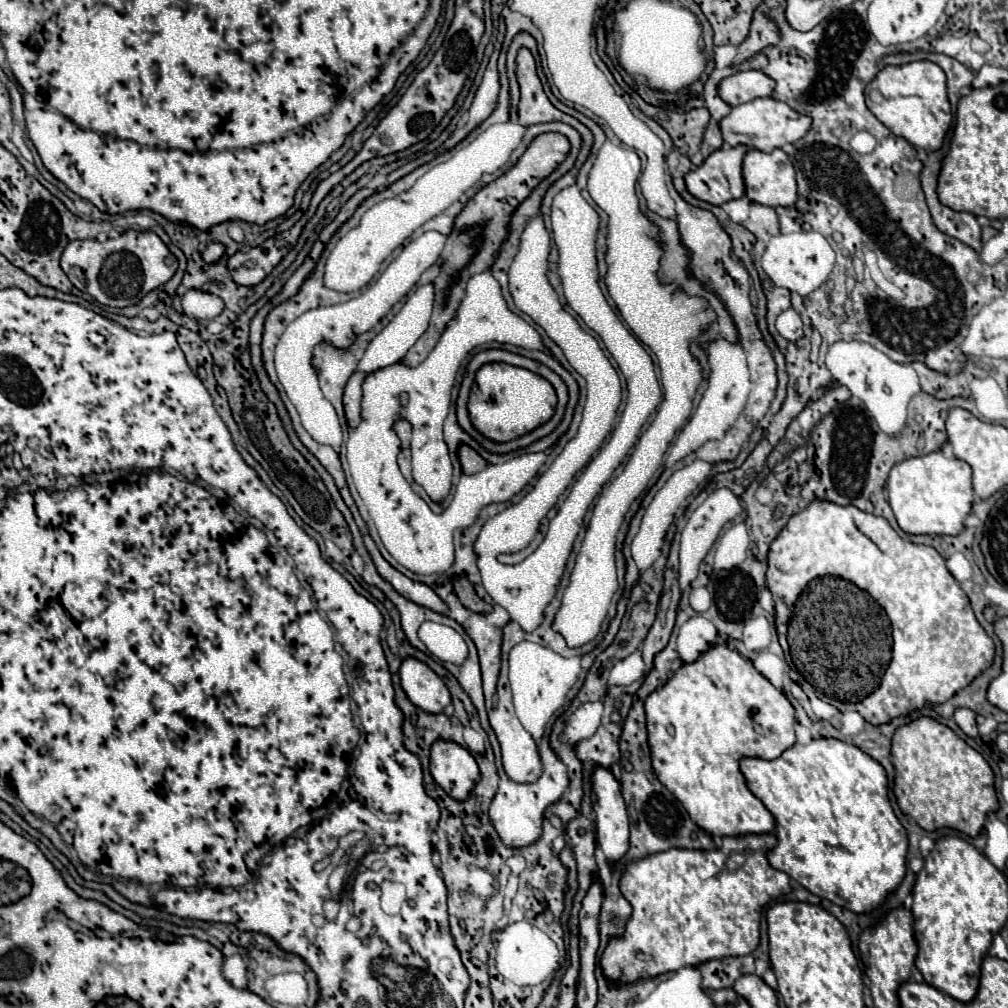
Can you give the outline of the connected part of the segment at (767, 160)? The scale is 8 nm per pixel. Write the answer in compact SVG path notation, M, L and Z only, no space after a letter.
M749 150L743 158L745 196L765 206L793 206L797 200L795 170L783 150L769 154Z

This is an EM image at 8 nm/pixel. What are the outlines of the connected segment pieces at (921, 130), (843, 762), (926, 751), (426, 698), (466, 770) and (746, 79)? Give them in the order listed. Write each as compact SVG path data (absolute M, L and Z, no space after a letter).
M917 60L901 66L885 66L875 80L865 86L867 108L897 136L907 138L923 150L937 150L951 126L953 114L947 100L945 72L929 60Z
M817 738L811 744L793 744L775 760L741 758L747 788L775 816L777 846L767 852L773 868L789 874L811 894L831 900L851 912L871 912L897 888L905 876L907 834L887 798L887 776L879 762L853 744L835 738Z
M921 716L895 730L891 744L891 762L895 766L893 794L901 812L911 816L921 828L929 832L935 828L953 828L975 838L985 824L985 812L995 812L999 808L993 788L993 770L985 758L965 740L961 740L951 728L929 716Z
M405 658L399 668L399 676L409 700L419 708L425 708L425 712L437 714L451 704L445 682L425 662L417 658Z
M437 740L431 746L431 776L455 800L465 800L479 778L471 752L453 740Z
M757 70L737 72L719 82L719 98L725 100L729 106L745 104L749 100L755 100L759 96L771 96L775 84Z

